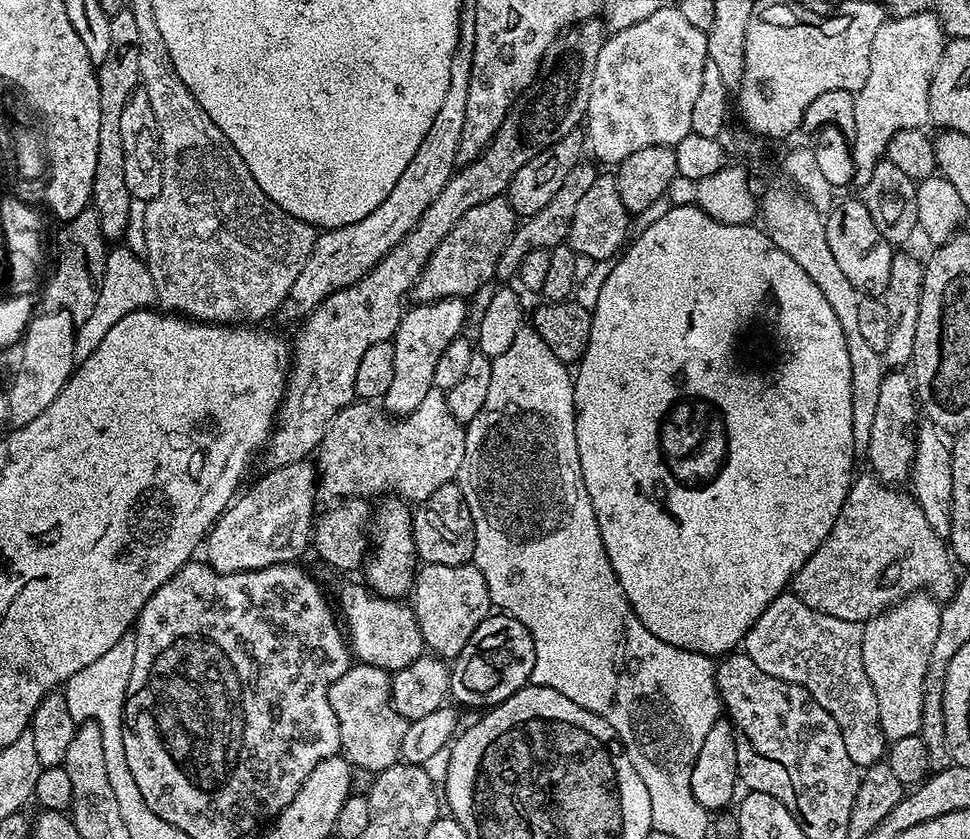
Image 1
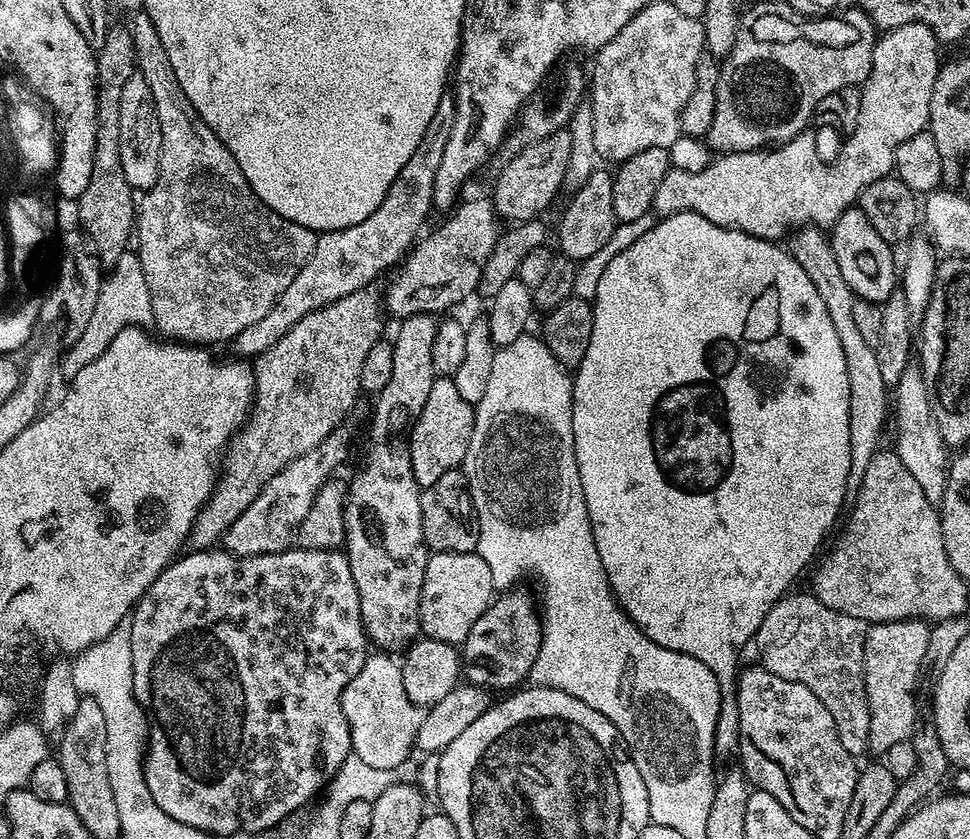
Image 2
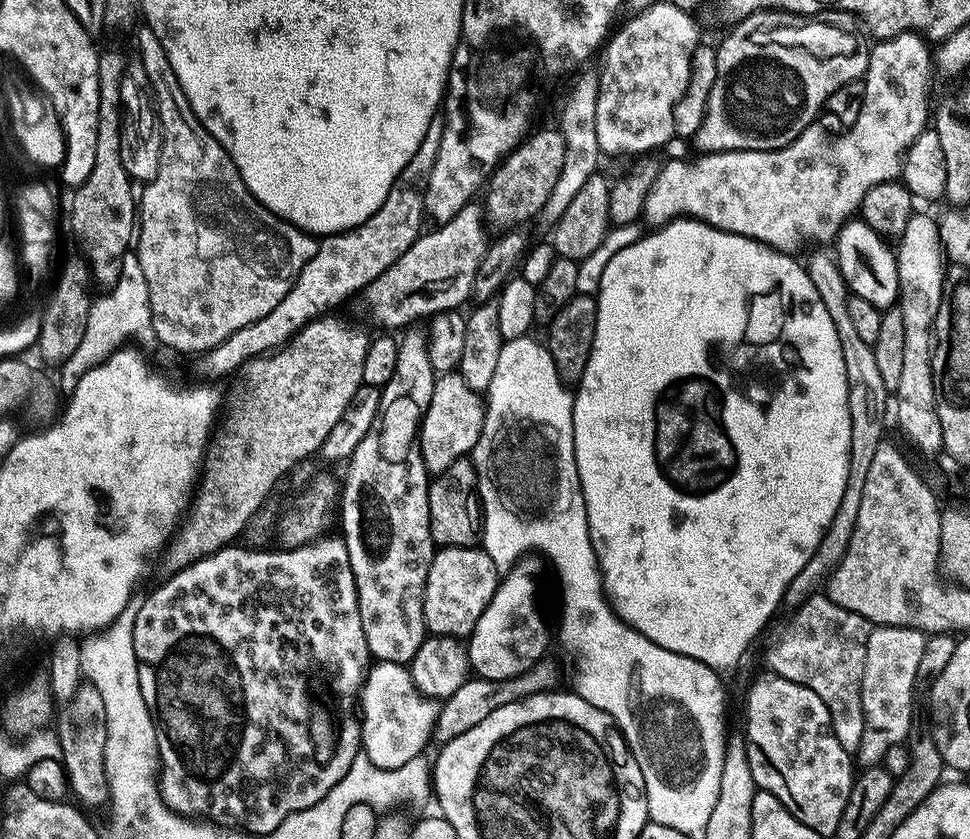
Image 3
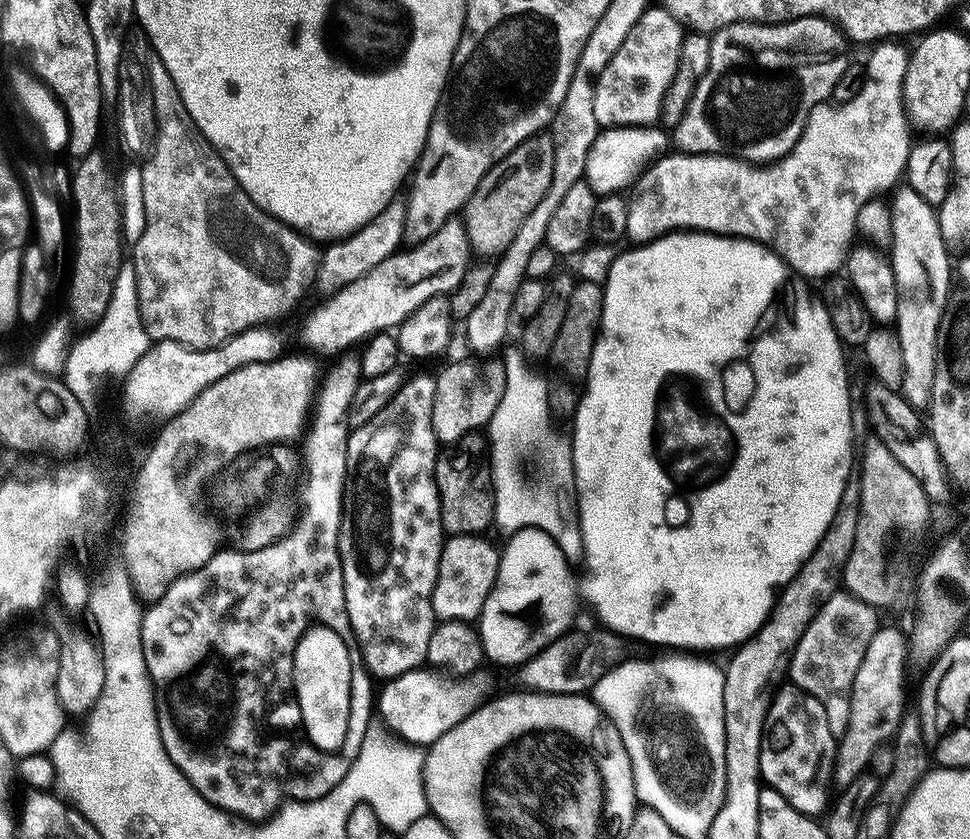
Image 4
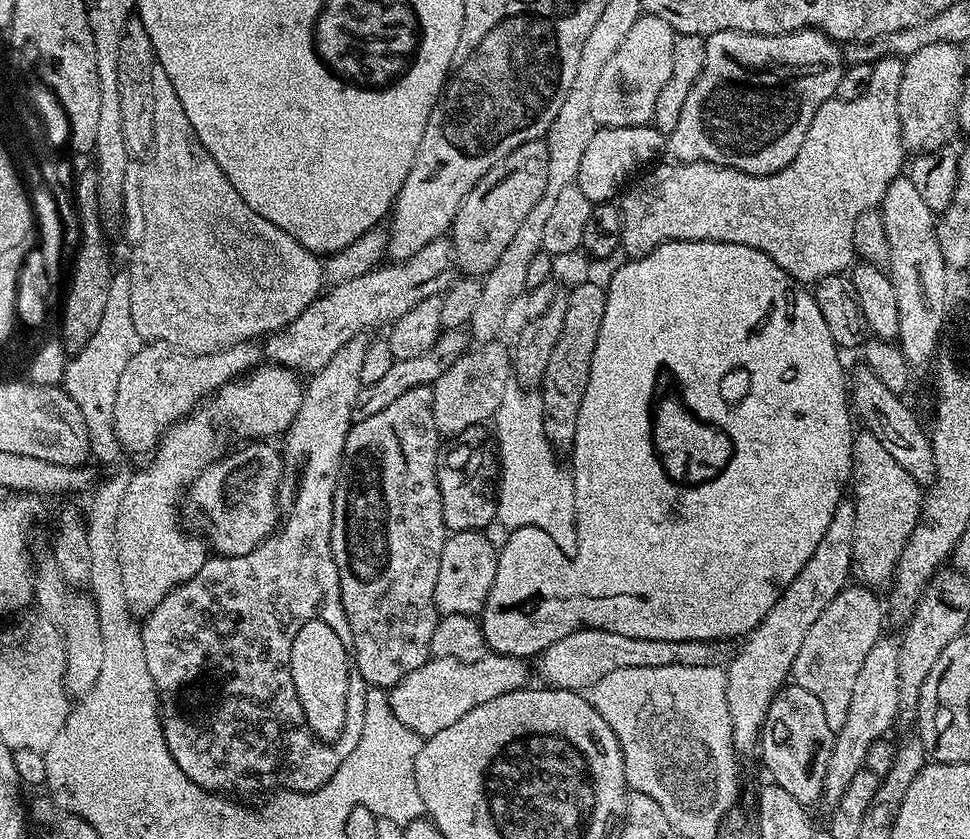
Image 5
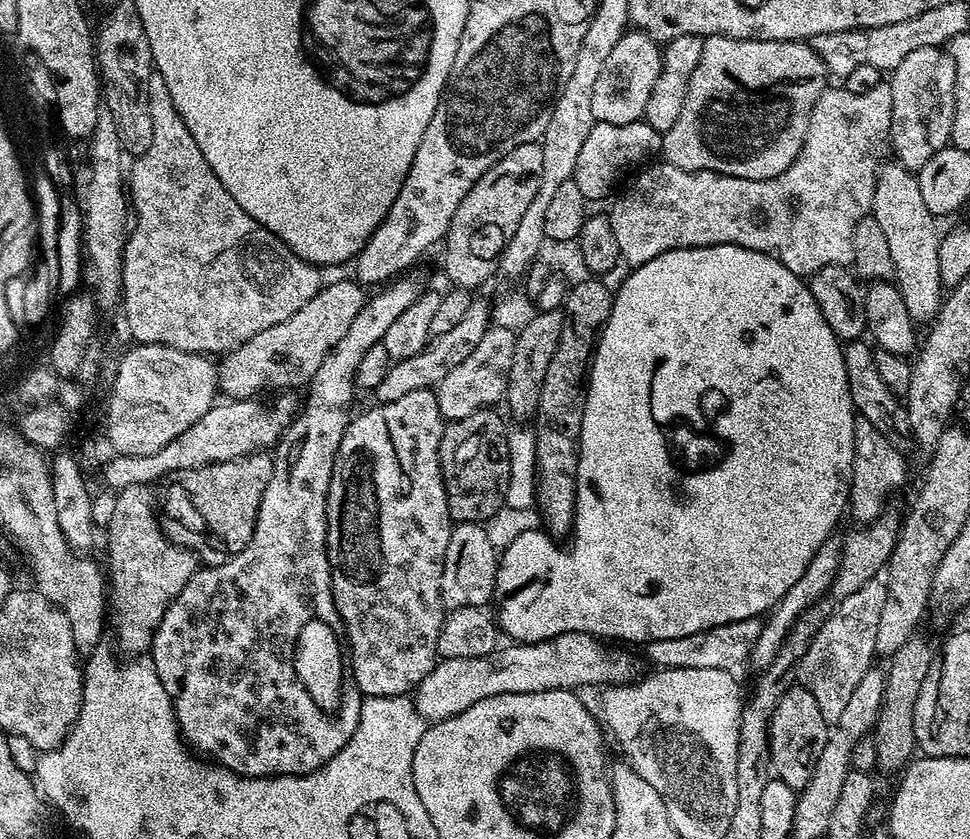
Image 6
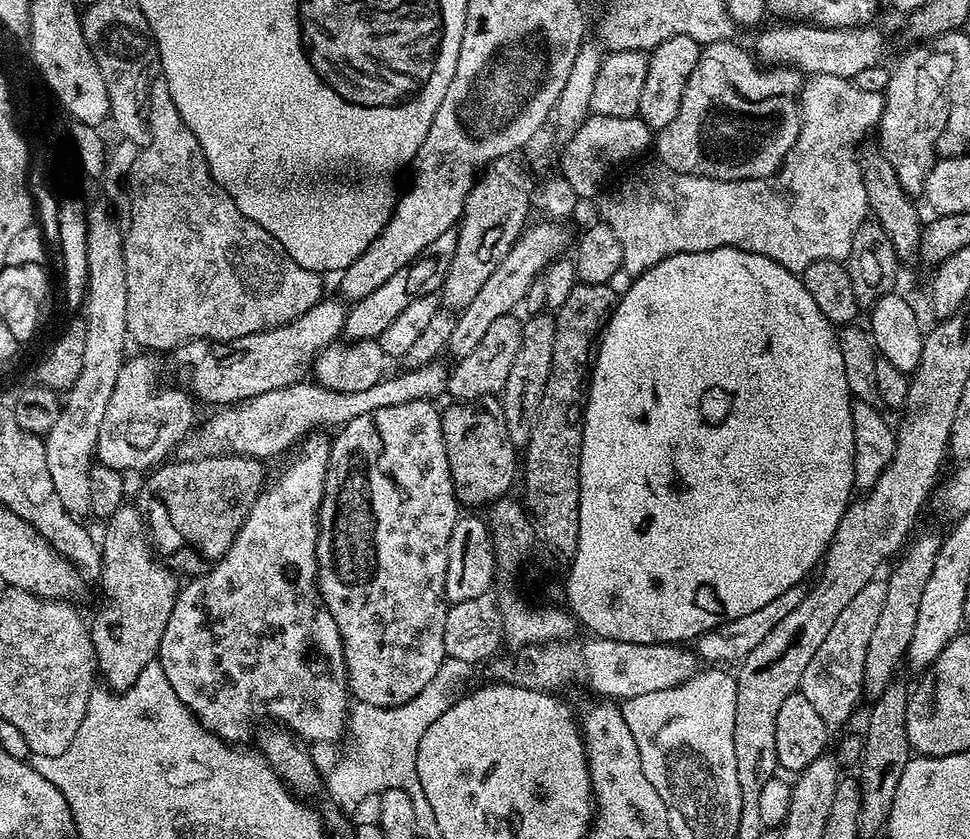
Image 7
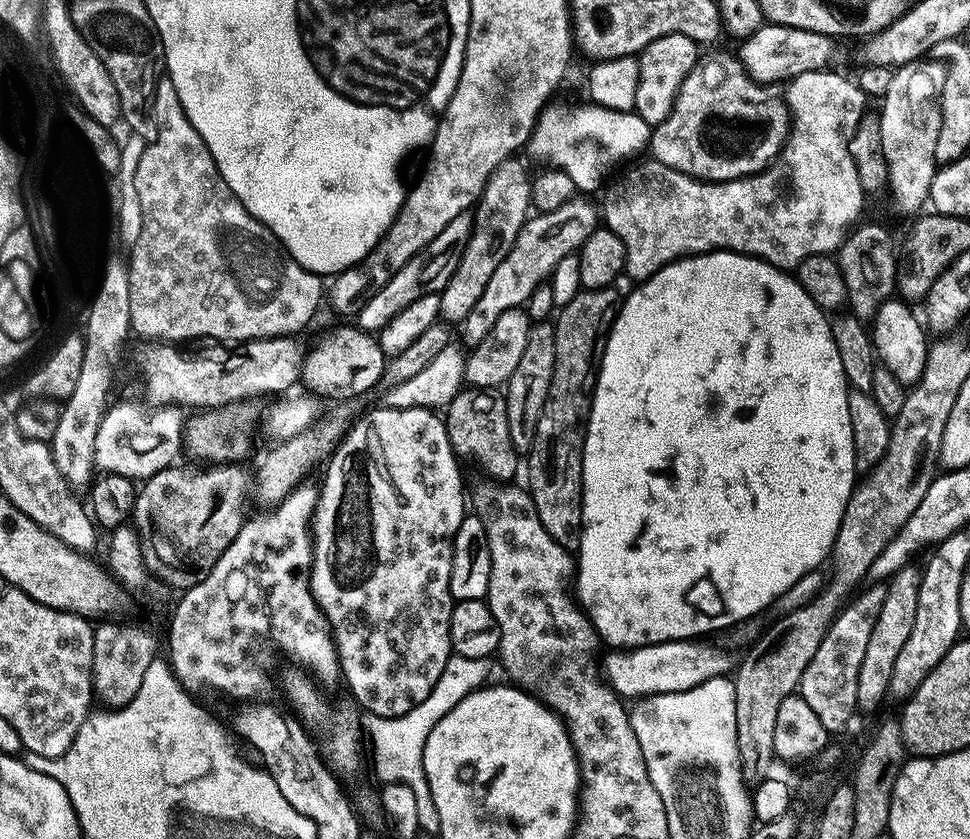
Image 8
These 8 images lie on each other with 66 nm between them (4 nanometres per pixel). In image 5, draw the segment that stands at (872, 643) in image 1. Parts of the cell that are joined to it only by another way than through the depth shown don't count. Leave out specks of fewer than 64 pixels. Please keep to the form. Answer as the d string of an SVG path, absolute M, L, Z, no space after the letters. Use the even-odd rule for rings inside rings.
M887 638L877 640L875 646L870 650L870 654L866 654L866 662L862 662L862 670L858 670L858 679L854 681L854 690L850 690L850 710L846 713L846 723L840 732L835 733L830 762L826 766L826 778L819 799L821 805L825 804L825 809L834 809L838 806L838 802L842 802L842 794L846 794L846 786L850 786L854 774L861 772L869 763L868 755L871 754L872 747L897 723L899 648L900 645L895 639L893 641L887 640Z

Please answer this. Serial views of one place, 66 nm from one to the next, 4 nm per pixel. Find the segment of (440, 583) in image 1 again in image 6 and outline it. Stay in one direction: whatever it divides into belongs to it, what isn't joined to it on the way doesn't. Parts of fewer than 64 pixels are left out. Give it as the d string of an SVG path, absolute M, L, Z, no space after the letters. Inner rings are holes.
M483 523L456 524L450 534L450 546L446 546L446 562L442 570L442 602L445 609L462 606L485 607L496 591L498 544L492 541Z

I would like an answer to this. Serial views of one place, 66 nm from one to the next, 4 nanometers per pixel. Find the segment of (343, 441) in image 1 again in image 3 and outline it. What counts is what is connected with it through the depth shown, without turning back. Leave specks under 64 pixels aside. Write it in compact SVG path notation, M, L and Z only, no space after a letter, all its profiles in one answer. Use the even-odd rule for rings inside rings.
M459 371L437 375L430 406L420 421L420 452L429 473L445 472L454 461L465 459L471 453L482 434L485 407L481 393L466 383Z

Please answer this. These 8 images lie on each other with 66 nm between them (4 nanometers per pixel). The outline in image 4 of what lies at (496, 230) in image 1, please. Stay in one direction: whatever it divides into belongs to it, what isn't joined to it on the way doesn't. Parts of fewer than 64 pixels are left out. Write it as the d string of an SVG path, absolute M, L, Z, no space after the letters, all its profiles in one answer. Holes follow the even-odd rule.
M463 219L447 220L421 244L397 250L390 258L378 262L374 270L362 274L358 282L350 282L350 286L325 299L324 305L304 322L305 342L320 352L340 352L351 344L367 341L377 332L399 329L407 316L412 316L435 296L447 297L455 292L473 256Z

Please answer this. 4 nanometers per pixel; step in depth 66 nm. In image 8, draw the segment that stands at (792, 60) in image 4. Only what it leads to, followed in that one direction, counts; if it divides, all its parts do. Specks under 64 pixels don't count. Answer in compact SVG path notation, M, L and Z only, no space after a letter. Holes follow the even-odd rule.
M701 59L690 70L690 74L686 74L668 117L651 129L651 155L658 162L691 176L694 180L705 182L741 180L744 176L764 171L779 156L784 141L788 139L790 127L787 103L768 92L771 91L765 85L748 79L739 63L733 59Z

